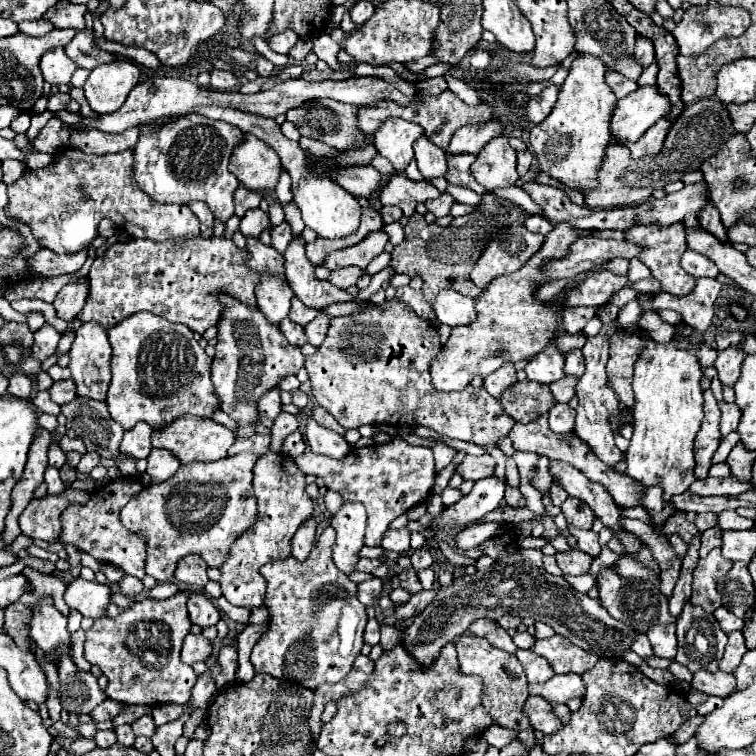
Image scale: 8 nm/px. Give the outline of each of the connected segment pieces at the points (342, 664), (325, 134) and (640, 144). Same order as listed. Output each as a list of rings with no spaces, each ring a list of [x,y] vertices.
[[[328,525],[324,533],[316,539],[314,551],[310,551],[306,561],[286,557],[274,563],[266,563],[260,569],[262,577],[268,583],[264,605],[270,611],[270,619],[268,619],[266,633],[262,633],[262,637],[252,649],[250,661],[256,673],[268,673],[278,679],[296,681],[308,689],[316,689],[322,683],[338,683],[350,673],[352,663],[364,645],[362,635],[364,635],[368,617],[366,617],[366,607],[358,601],[358,585],[350,581],[346,575],[342,575],[338,567],[334,567],[330,551],[332,551],[335,537],[335,530]]]
[[[334,99],[302,103],[302,107],[290,109],[286,119],[298,127],[300,135],[320,139],[330,147],[348,149],[364,141],[356,123],[356,107]]]
[[[660,119],[658,123],[654,123],[638,141],[634,143],[624,143],[630,151],[632,151],[632,157],[638,159],[638,157],[644,157],[644,155],[652,155],[652,153],[658,153],[662,149],[662,143],[664,143],[664,137],[670,129],[670,121],[668,119]]]

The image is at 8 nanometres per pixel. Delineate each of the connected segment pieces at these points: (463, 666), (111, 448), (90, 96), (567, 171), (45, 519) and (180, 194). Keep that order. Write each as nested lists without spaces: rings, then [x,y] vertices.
[[[464,633],[456,641],[456,651],[458,651],[458,661],[460,661],[460,671],[468,675],[480,675],[484,681],[484,709],[500,723],[502,727],[510,729],[528,729],[530,723],[522,711],[526,699],[528,699],[528,679],[522,671],[522,665],[518,663],[516,655],[510,655],[506,651],[500,651],[488,643],[488,639],[482,639],[478,635]]]
[[[78,395],[74,401],[62,405],[62,413],[66,415],[66,427],[70,427],[86,443],[88,451],[96,451],[106,459],[116,459],[123,476],[137,476],[132,461],[118,459],[120,427],[108,415],[104,401],[92,401]]]
[[[118,59],[92,69],[84,83],[88,105],[96,113],[112,113],[122,107],[128,93],[138,85],[140,69],[130,59]]]
[[[582,53],[560,87],[554,109],[530,131],[530,149],[538,159],[538,169],[558,179],[564,187],[580,193],[598,187],[598,171],[602,169],[610,143],[610,115],[614,113],[618,99],[604,81],[608,69],[610,67],[598,57]]]
[[[66,487],[60,495],[46,495],[42,499],[32,499],[20,515],[20,529],[24,535],[46,545],[54,545],[60,537],[58,517],[70,503],[86,503],[90,491],[78,491]]]
[[[196,113],[158,127],[140,125],[140,137],[134,147],[134,179],[158,203],[188,205],[192,201],[204,201],[214,217],[224,223],[234,215],[232,195],[238,189],[238,179],[228,171],[228,159],[232,149],[242,141],[244,133],[240,127]]]

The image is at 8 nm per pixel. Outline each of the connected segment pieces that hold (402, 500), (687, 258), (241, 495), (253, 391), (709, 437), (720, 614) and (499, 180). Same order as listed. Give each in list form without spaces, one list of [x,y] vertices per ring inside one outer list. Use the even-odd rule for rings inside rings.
[[[394,437],[384,445],[370,445],[350,451],[344,459],[328,459],[316,453],[302,453],[296,459],[296,465],[302,473],[316,475],[324,481],[330,491],[340,493],[346,503],[362,503],[368,513],[366,539],[368,547],[378,547],[382,535],[388,529],[388,523],[406,513],[412,505],[426,501],[434,485],[434,453],[430,447],[410,445],[402,437]]]
[[[686,249],[686,253],[682,255],[680,265],[684,267],[684,271],[688,271],[694,277],[716,277],[720,273],[714,261],[710,261],[708,257],[704,257],[696,251],[690,251],[690,249]]]
[[[244,451],[214,463],[180,465],[180,469],[170,479],[158,485],[144,487],[142,493],[130,499],[130,503],[122,509],[122,525],[130,533],[142,535],[146,539],[146,553],[148,553],[146,573],[148,575],[152,575],[160,583],[170,581],[174,577],[176,563],[190,553],[200,555],[208,563],[208,567],[220,567],[226,561],[226,555],[234,539],[238,539],[242,531],[248,531],[248,527],[252,527],[252,523],[256,521],[258,505],[252,491],[252,467],[256,461],[258,461],[258,455]]]
[[[222,295],[220,303],[226,307],[222,319],[218,323],[218,343],[216,343],[216,357],[212,361],[212,383],[220,399],[222,411],[226,411],[236,423],[238,429],[234,431],[236,439],[248,439],[254,435],[256,413],[258,413],[258,399],[268,391],[280,385],[280,381],[288,375],[296,375],[302,367],[306,357],[302,355],[300,347],[294,347],[286,341],[278,327],[270,325],[266,317],[232,297]]]
[[[704,391],[704,419],[702,419],[702,425],[700,425],[700,431],[696,435],[696,441],[694,441],[694,457],[696,457],[696,479],[706,479],[708,477],[708,469],[710,469],[710,461],[712,461],[712,455],[720,443],[720,431],[718,431],[718,425],[720,425],[720,411],[718,411],[718,403],[712,395],[712,391]]]
[[[718,607],[716,611],[714,611],[714,617],[716,617],[716,621],[720,623],[720,627],[722,627],[722,631],[728,635],[728,633],[732,633],[732,631],[736,631],[736,629],[742,629],[744,627],[744,621],[742,619],[738,619],[732,611],[728,611],[726,607]]]
[[[500,135],[482,147],[476,161],[472,163],[472,175],[488,191],[510,187],[518,181],[516,151],[510,147],[508,137]]]

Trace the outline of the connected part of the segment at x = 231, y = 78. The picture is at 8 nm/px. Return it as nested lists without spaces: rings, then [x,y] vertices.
[[[210,69],[210,77],[212,77],[212,87],[216,91],[238,91],[240,81],[236,79],[236,75],[232,71],[224,71],[224,69]]]

